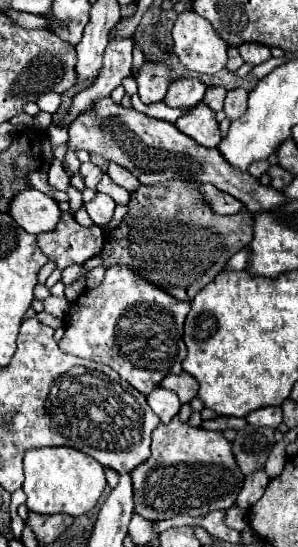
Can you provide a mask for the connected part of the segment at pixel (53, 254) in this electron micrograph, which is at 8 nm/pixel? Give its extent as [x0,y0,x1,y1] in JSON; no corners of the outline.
[36,211,104,271]

